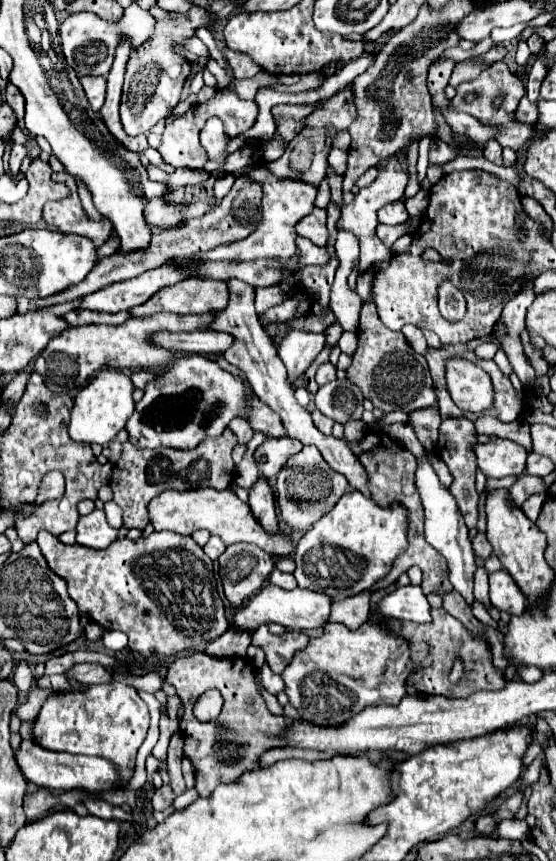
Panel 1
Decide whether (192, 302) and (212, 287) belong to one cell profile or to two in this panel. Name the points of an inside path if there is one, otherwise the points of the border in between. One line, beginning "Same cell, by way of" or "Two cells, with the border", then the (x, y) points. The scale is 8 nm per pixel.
Same cell, by way of (201, 294)

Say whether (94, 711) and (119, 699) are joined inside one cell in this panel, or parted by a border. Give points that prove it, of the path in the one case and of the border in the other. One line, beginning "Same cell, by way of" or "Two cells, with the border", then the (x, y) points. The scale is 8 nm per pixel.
Same cell, by way of (106, 706)

